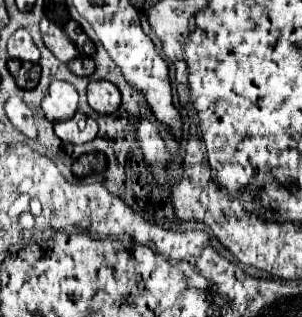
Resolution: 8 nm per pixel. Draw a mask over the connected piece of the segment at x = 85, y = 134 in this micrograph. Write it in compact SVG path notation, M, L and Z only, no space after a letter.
M77 111L71 119L55 121L53 129L55 129L55 133L57 133L57 137L61 141L73 143L73 145L87 143L87 141L95 139L95 135L97 135L97 123L95 123L95 119L91 119L89 115L85 115L81 111Z

